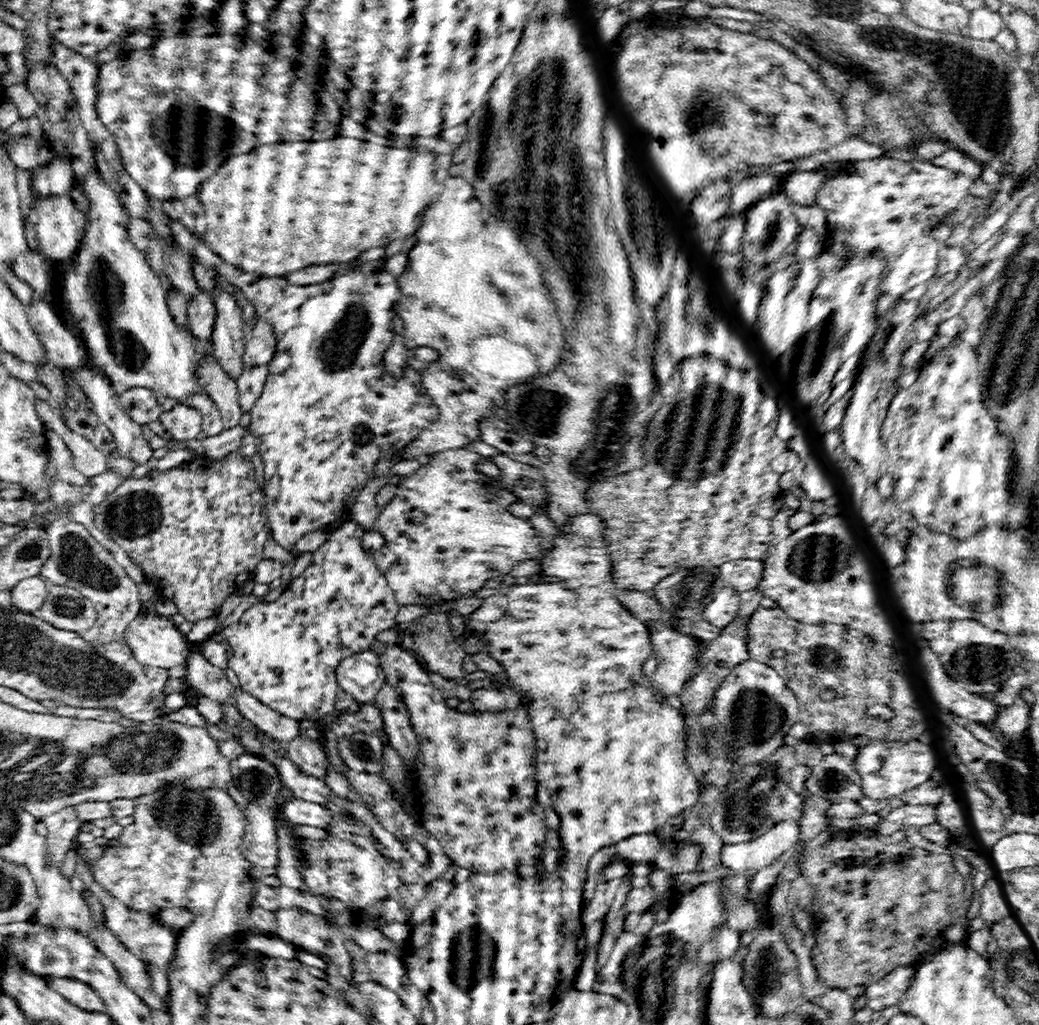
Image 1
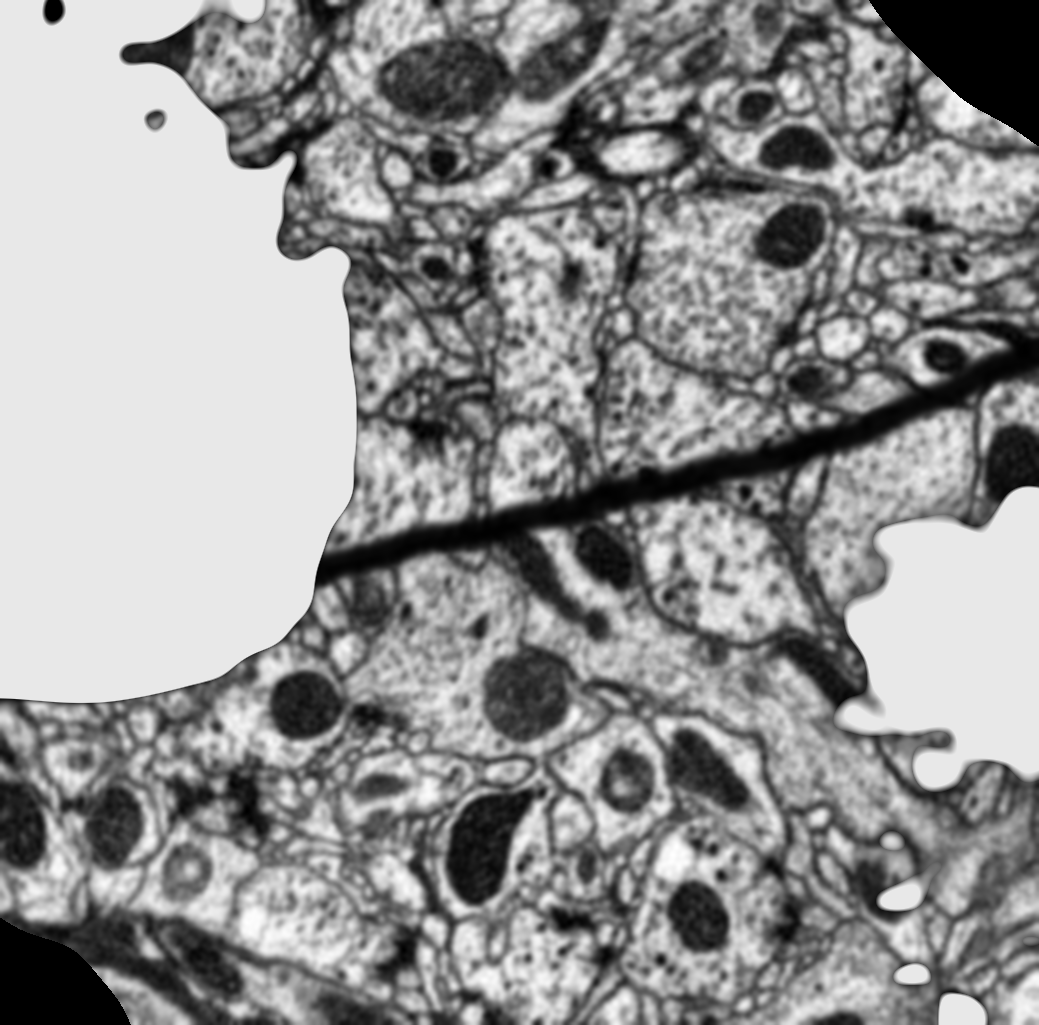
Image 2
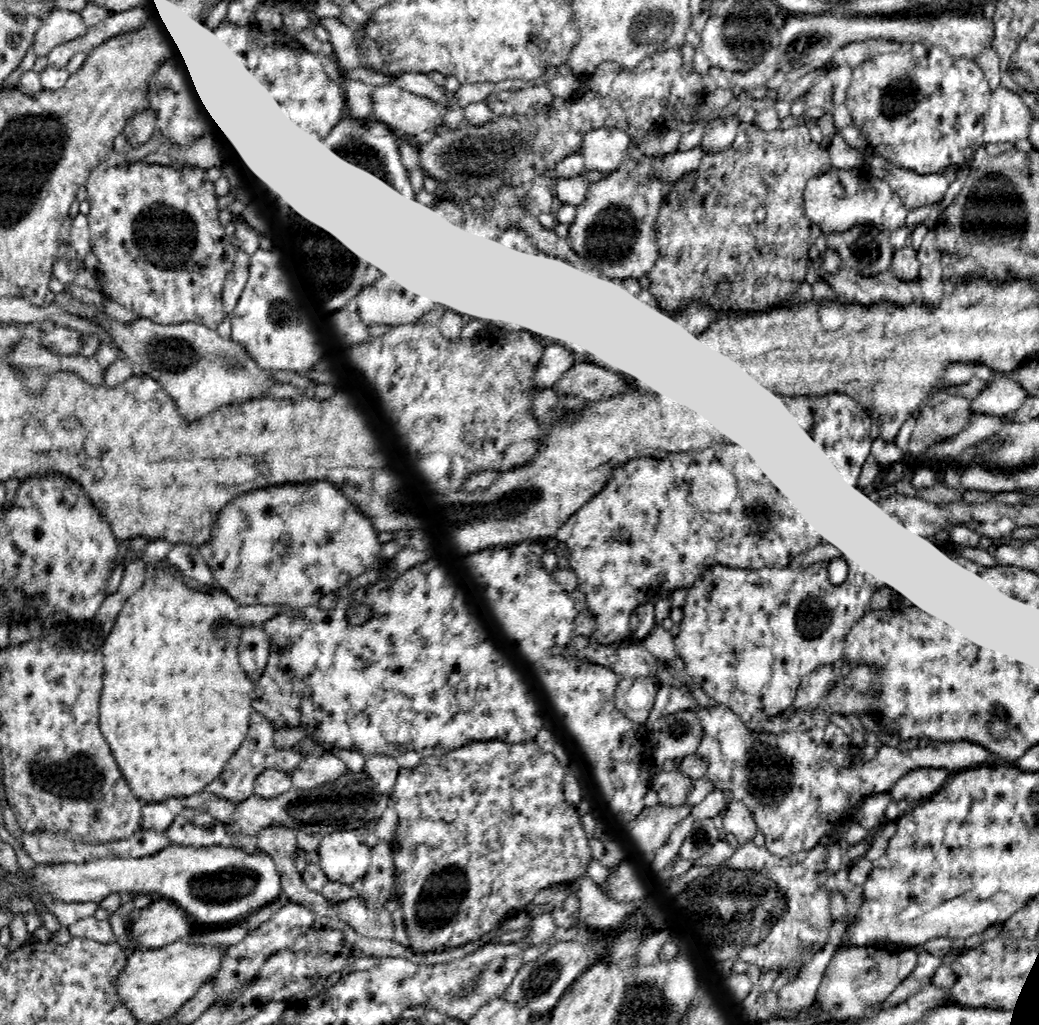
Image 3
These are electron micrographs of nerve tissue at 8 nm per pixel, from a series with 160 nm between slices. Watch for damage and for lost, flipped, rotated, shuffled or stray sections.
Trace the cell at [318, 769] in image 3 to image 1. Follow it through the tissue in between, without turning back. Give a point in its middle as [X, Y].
[251, 387]

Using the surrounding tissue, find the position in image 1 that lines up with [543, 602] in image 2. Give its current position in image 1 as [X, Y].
[611, 463]

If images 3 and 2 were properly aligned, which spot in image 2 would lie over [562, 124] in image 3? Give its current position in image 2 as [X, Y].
[303, 818]

